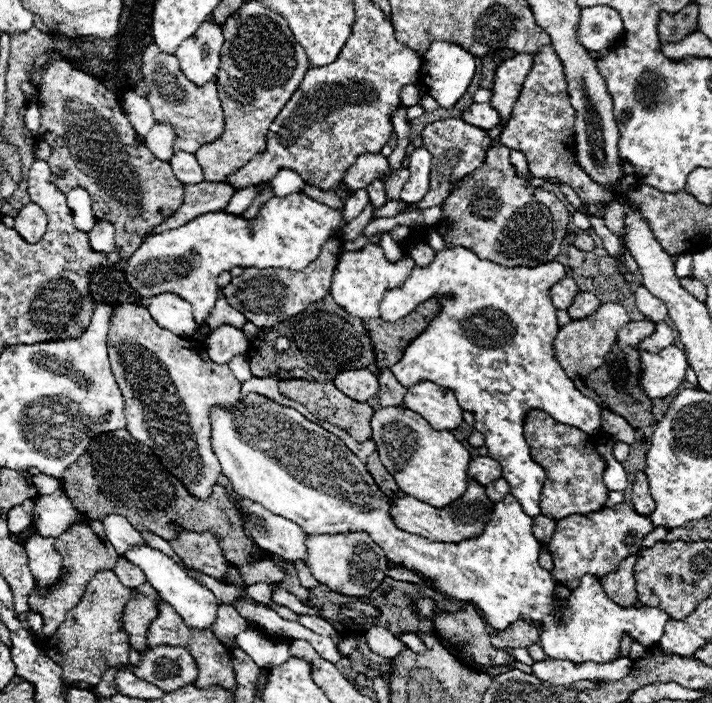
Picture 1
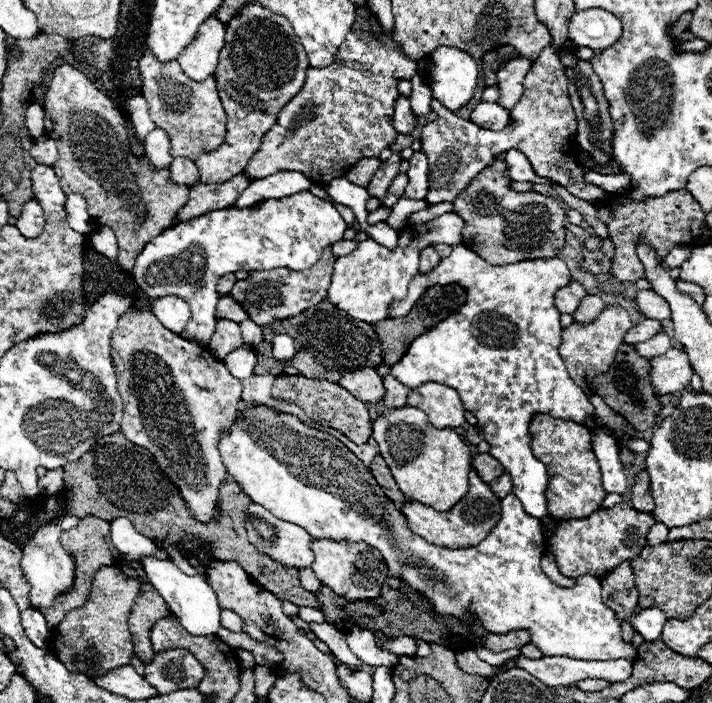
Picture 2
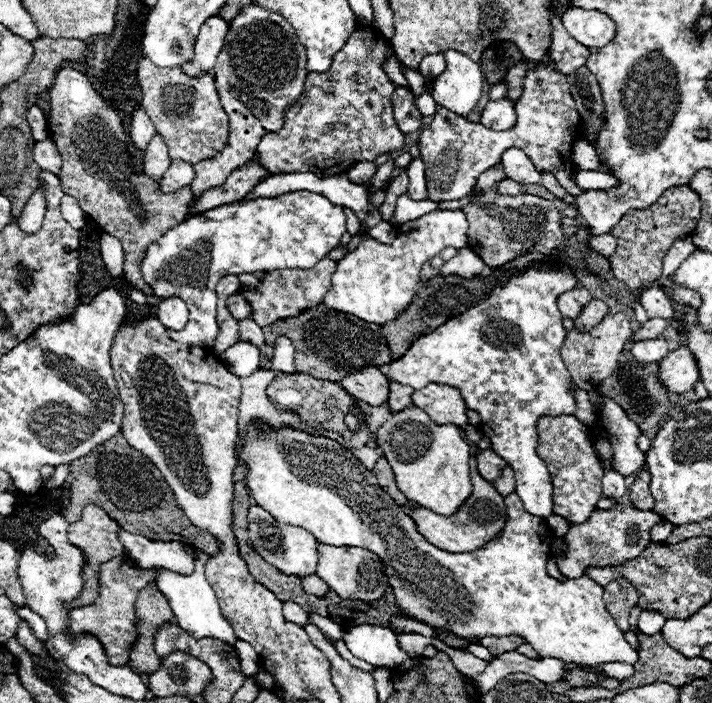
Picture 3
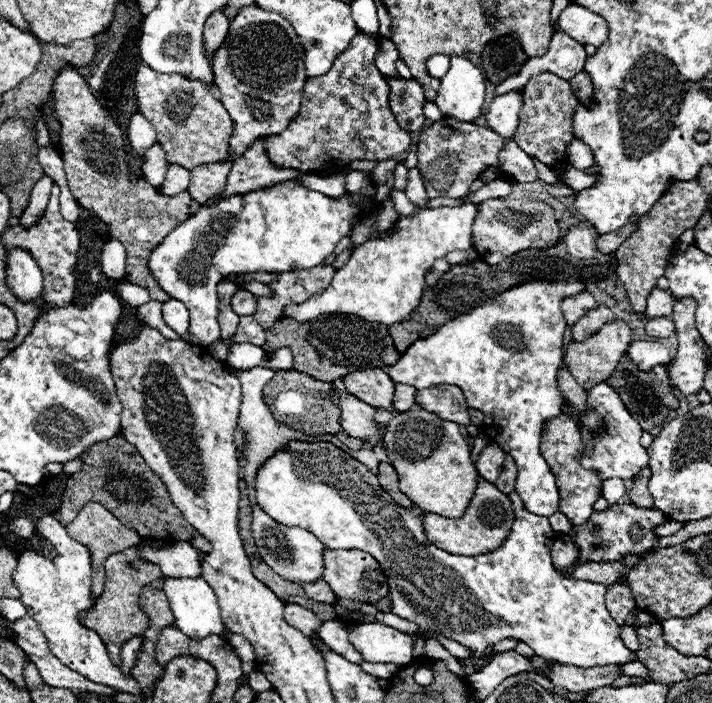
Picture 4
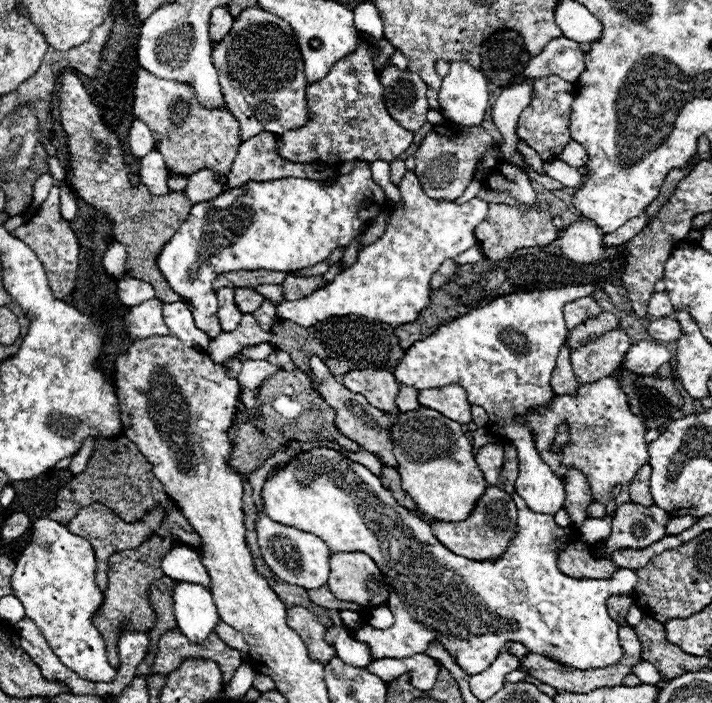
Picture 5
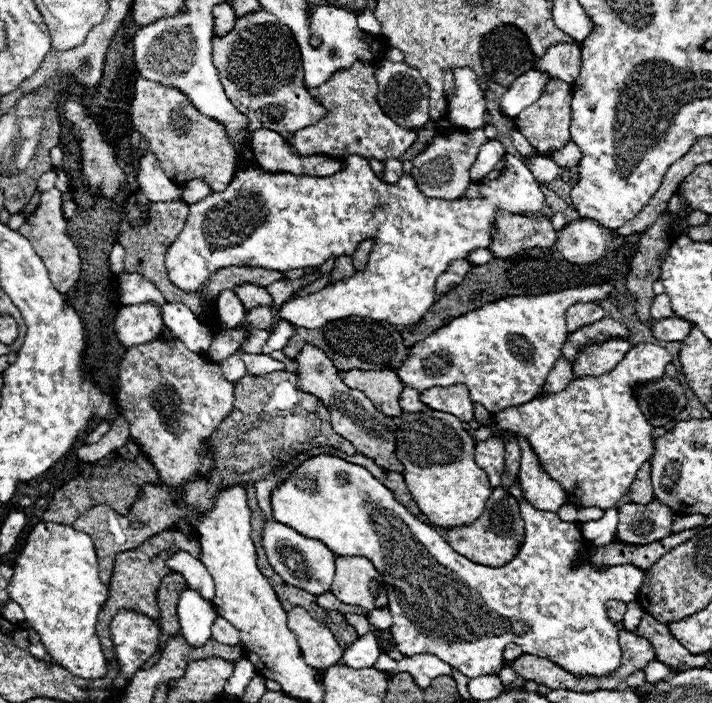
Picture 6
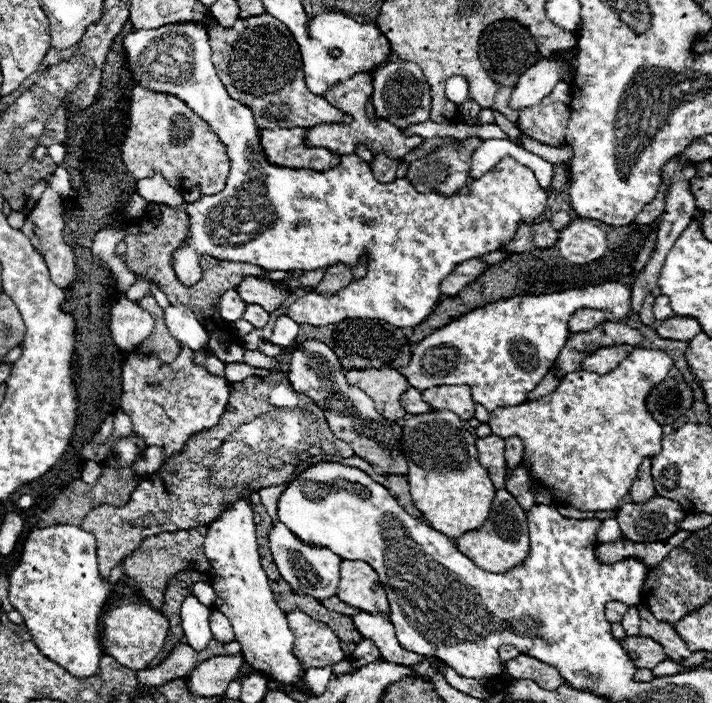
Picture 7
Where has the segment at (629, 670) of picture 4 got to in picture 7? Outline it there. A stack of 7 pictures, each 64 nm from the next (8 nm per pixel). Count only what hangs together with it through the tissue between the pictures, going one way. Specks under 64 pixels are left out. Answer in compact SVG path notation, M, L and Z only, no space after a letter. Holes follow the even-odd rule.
M664 660L664 662L660 662L658 666L652 668L652 674L654 674L654 678L658 678L658 676L672 676L672 674L676 674L680 670L682 670L680 664L670 662L670 660Z

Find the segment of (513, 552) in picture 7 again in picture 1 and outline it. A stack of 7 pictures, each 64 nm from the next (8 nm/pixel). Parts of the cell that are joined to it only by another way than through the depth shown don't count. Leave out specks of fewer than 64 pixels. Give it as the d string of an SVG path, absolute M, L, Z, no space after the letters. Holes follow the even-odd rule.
M470 482L468 492L462 494L458 500L454 500L446 508L434 508L412 496L398 494L396 498L390 498L390 516L398 528L402 528L410 534L418 534L418 536L424 536L434 542L460 542L460 540L466 540L466 538L482 532L486 520L490 518L492 506L494 504L486 498L484 486L480 486L478 482Z

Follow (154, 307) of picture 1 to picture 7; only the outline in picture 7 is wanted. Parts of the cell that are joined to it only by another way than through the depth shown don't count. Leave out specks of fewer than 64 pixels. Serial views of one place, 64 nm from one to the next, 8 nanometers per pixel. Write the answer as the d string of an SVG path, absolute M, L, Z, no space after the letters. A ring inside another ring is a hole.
M182 304L164 308L164 320L170 334L190 350L208 350L208 332L198 322L194 312Z

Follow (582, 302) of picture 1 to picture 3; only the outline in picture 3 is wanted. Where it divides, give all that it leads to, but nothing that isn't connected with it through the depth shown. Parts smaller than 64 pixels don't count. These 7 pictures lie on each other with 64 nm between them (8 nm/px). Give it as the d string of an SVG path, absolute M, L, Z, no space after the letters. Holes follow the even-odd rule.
M592 298L592 300L580 310L580 314L574 318L574 324L576 324L578 330L590 330L590 328L594 328L594 326L606 316L606 312L608 312L608 306L606 306L602 300Z

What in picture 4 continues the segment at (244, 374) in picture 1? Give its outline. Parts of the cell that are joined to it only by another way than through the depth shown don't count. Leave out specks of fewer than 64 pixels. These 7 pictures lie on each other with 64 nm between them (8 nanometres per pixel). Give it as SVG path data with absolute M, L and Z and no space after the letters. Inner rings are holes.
M234 344L226 356L226 366L234 372L250 370L254 366L260 366L266 358L266 352L254 344Z

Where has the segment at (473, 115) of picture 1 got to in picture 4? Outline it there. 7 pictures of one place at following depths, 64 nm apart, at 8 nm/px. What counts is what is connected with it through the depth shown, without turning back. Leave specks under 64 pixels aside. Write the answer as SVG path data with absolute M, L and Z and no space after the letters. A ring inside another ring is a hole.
M510 92L506 96L498 96L486 108L486 122L492 130L502 136L512 136L518 126L518 112L522 108L522 92Z

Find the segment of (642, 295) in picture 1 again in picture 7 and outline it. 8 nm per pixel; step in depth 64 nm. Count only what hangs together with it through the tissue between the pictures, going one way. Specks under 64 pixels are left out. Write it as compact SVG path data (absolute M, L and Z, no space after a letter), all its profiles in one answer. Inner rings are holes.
M656 296L652 312L654 312L654 318L656 318L656 320L666 320L666 318L674 316L674 312L672 312L672 308L670 308L668 296Z

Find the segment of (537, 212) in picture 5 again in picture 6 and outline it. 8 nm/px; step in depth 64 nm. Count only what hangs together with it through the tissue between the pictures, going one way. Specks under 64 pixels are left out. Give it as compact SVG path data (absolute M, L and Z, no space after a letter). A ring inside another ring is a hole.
M498 212L496 234L492 236L492 244L488 250L494 258L498 256L514 256L524 248L542 248L552 246L556 242L556 230L548 216L522 216L522 214L506 214Z

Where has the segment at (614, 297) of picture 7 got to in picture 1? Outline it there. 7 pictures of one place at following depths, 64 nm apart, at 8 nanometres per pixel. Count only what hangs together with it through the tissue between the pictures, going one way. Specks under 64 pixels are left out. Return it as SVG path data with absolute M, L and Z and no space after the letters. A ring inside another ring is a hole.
M452 248L438 250L432 264L426 268L414 266L410 276L400 288L386 290L380 302L380 318L394 322L410 312L428 298L442 298L440 314L430 320L428 328L416 336L410 346L404 350L404 356L390 370L402 386L416 384L418 380L430 380L442 388L456 392L456 400L462 410L468 410L476 416L474 428L486 438L486 448L494 460L502 464L502 478L510 484L510 494L514 494L528 516L540 516L540 494L546 480L546 472L530 456L530 448L524 438L524 416L528 410L538 408L548 412L552 418L572 424L586 432L588 436L604 436L600 424L598 404L576 390L572 380L562 372L560 364L554 360L552 342L558 332L556 308L550 300L550 286L566 276L566 268L558 262L542 264L536 268L502 268L494 262L480 260L472 250Z

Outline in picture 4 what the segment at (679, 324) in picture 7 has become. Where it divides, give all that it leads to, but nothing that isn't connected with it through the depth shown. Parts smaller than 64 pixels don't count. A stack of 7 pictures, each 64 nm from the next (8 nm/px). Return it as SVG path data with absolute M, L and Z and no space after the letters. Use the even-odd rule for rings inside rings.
M650 318L646 324L644 324L644 330L650 338L668 338L676 328L674 328L674 322L668 320L668 318Z

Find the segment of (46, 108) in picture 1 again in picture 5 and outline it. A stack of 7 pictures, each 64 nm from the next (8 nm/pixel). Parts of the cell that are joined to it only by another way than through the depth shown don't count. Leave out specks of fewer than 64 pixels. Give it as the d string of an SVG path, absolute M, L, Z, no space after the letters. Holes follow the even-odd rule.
M64 72L58 78L58 98L60 98L60 122L68 136L68 152L70 152L70 170L68 170L68 184L78 192L78 196L100 210L108 220L114 222L114 238L126 246L126 274L148 282L156 298L160 302L166 300L182 300L176 292L172 292L162 278L156 256L158 250L166 244L174 230L188 218L192 202L186 198L184 192L166 194L166 196L152 196L144 184L132 186L128 180L122 146L112 128L108 128L98 112L98 106L92 104L90 94L86 92L80 78L72 72Z

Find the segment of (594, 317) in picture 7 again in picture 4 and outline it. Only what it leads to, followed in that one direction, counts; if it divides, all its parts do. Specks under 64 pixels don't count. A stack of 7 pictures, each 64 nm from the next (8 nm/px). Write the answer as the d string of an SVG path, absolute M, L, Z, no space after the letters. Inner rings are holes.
M586 290L580 292L580 294L576 294L576 296L564 298L562 304L560 304L562 314L564 314L564 320L566 320L570 326L576 324L576 322L584 316L584 312L590 310L590 308L594 308L594 306L596 306L596 302L594 302L592 294L586 292Z

